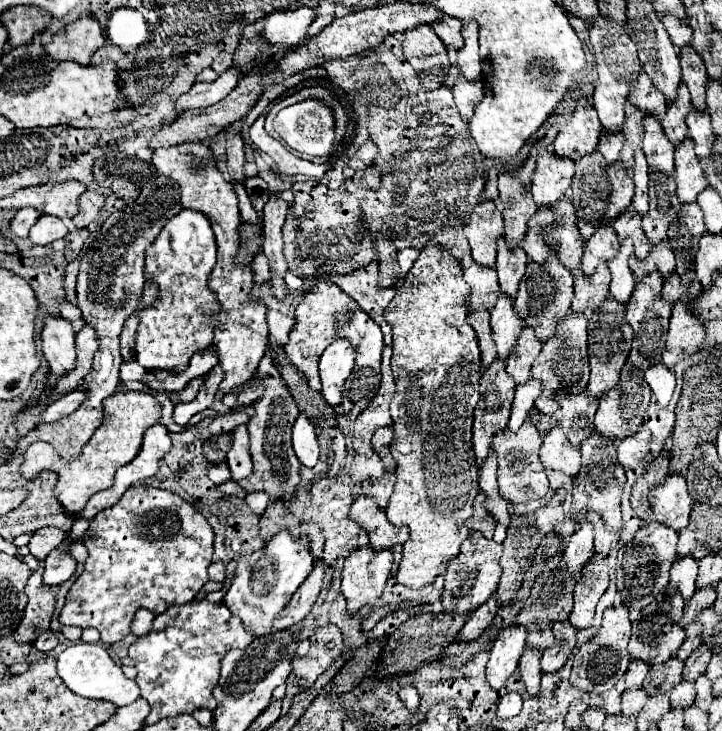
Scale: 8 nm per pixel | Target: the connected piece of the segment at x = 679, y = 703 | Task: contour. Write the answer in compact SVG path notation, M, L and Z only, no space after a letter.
M681 682L675 690L671 690L669 700L671 700L671 710L685 712L689 706L693 706L695 686L691 682Z

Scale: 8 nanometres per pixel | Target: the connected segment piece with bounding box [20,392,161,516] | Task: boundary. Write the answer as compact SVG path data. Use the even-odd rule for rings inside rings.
M115 392L103 402L103 410L105 410L103 424L93 432L91 440L85 444L77 460L65 462L63 458L57 456L55 448L47 442L33 442L23 454L23 464L20 467L23 477L33 479L45 470L57 474L55 498L61 502L65 512L71 516L77 516L93 494L113 486L115 470L129 464L139 452L145 428L161 420L159 402L145 392Z

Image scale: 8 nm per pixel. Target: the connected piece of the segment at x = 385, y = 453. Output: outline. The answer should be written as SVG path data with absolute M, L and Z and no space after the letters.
M391 426L379 428L379 430L373 434L373 440L371 440L373 450L375 450L375 454L383 460L387 472L393 472L393 470L395 470L395 460L393 460L391 454L389 454L391 440L393 440L393 428L391 428Z

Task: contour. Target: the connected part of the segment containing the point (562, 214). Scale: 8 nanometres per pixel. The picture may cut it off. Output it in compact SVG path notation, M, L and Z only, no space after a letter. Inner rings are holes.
M563 196L557 202L557 206L549 206L547 210L537 210L535 218L531 218L531 222L529 222L527 238L523 240L521 248L537 264L543 264L551 254L555 254L559 264L563 264L569 270L575 270L579 266L581 254L583 254L583 240L579 238L579 230L577 230L575 222L577 222L575 208L573 208L571 200L567 196Z

